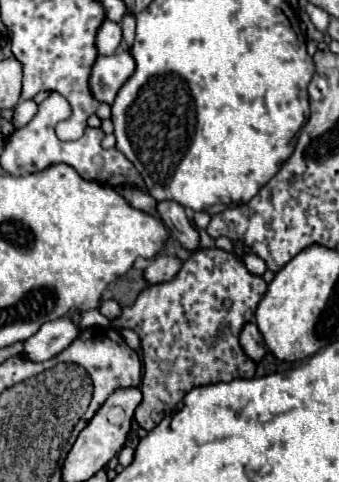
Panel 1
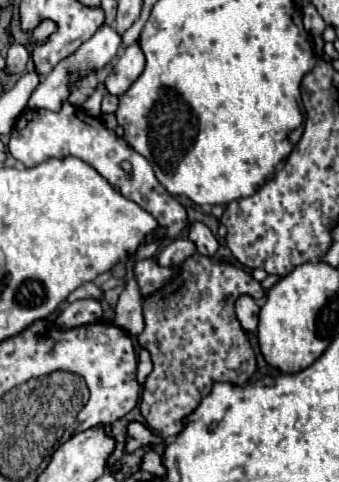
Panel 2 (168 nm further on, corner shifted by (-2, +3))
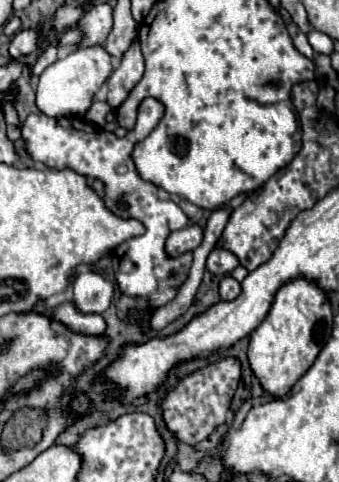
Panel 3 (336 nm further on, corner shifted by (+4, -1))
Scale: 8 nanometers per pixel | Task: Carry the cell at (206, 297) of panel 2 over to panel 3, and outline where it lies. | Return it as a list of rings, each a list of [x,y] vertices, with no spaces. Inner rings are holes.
[[[234,357],[222,359],[216,365],[208,365],[206,369],[184,377],[178,383],[178,387],[172,389],[162,401],[162,411],[164,411],[168,429],[182,443],[188,443],[188,445],[196,445],[202,439],[206,439],[218,425],[226,421],[230,401],[238,381],[240,381],[240,361]]]

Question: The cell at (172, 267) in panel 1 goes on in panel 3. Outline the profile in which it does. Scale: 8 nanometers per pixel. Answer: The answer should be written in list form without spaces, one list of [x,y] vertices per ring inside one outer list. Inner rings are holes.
[[[188,225],[180,231],[174,231],[166,241],[166,253],[170,257],[178,257],[186,251],[194,251],[202,243],[202,237],[204,237],[204,229],[200,225]]]

